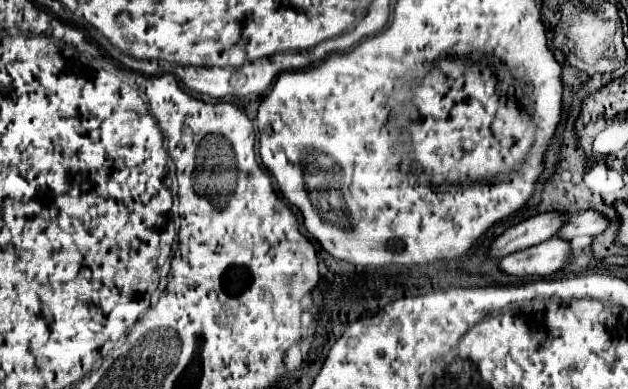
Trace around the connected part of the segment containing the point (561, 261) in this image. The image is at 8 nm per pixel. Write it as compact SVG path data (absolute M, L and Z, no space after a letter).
M551 237L535 247L529 247L499 259L497 265L503 273L515 275L515 277L527 277L527 275L547 277L565 265L565 259L569 257L569 253L571 251L567 241L559 237Z

